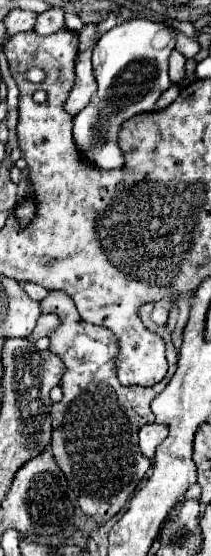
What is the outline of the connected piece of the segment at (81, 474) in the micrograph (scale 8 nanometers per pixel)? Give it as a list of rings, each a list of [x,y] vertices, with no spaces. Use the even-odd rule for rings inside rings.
[[[49,291],[49,295],[41,301],[41,311],[55,313],[61,319],[61,325],[49,333],[49,351],[59,355],[67,367],[59,383],[63,389],[63,399],[51,405],[53,457],[65,473],[69,485],[75,489],[81,511],[93,517],[97,525],[103,525],[127,505],[151,467],[151,461],[143,457],[137,447],[137,431],[147,423],[155,423],[149,403],[171,381],[177,369],[177,349],[171,333],[163,325],[151,321],[153,303],[143,305],[139,317],[167,343],[169,371],[165,379],[153,387],[125,387],[119,383],[115,373],[119,341],[109,329],[85,323],[79,317],[73,299],[63,291]]]

